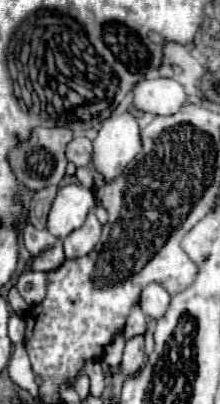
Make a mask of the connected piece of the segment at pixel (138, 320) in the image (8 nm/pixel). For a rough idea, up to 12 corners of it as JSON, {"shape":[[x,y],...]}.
{"shape":[[134,306],[124,328],[130,340],[146,334],[146,314]]}

